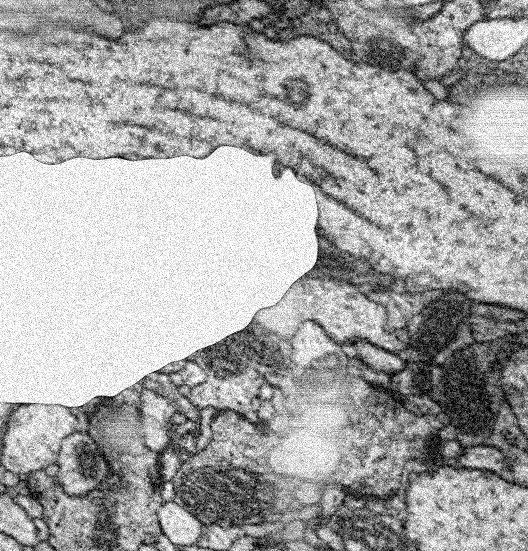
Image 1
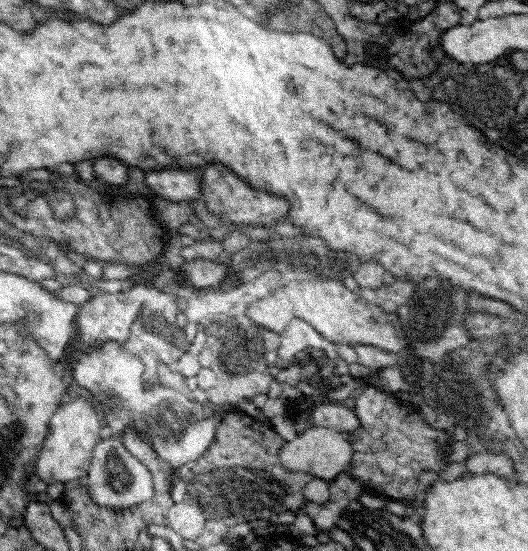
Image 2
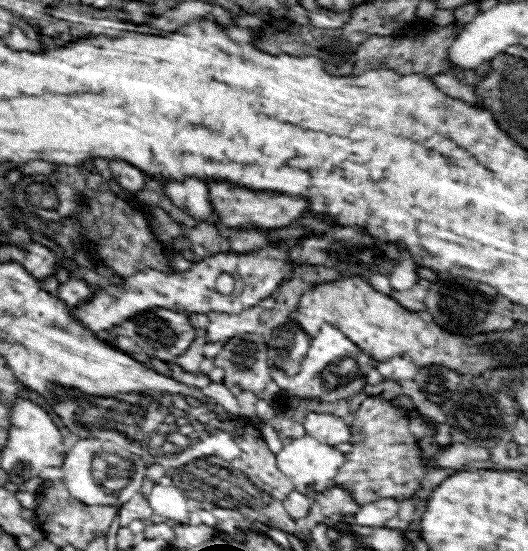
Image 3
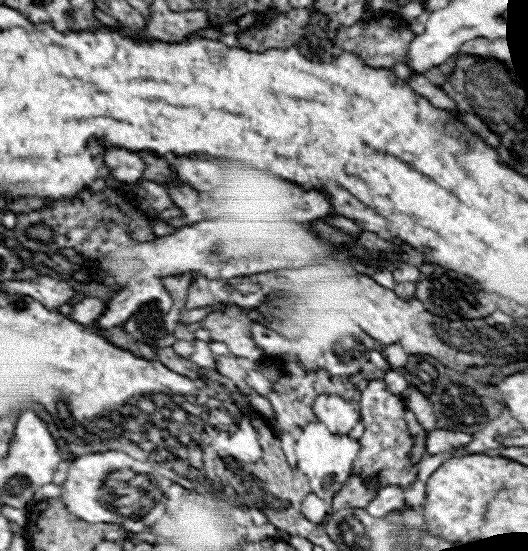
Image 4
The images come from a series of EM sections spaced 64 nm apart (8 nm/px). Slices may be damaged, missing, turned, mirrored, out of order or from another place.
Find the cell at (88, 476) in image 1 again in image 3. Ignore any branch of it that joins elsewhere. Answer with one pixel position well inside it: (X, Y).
(103, 474)

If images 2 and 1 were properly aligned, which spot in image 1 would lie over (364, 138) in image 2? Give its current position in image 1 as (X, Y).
(378, 138)

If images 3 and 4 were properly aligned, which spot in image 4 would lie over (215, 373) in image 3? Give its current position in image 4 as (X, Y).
(193, 339)

